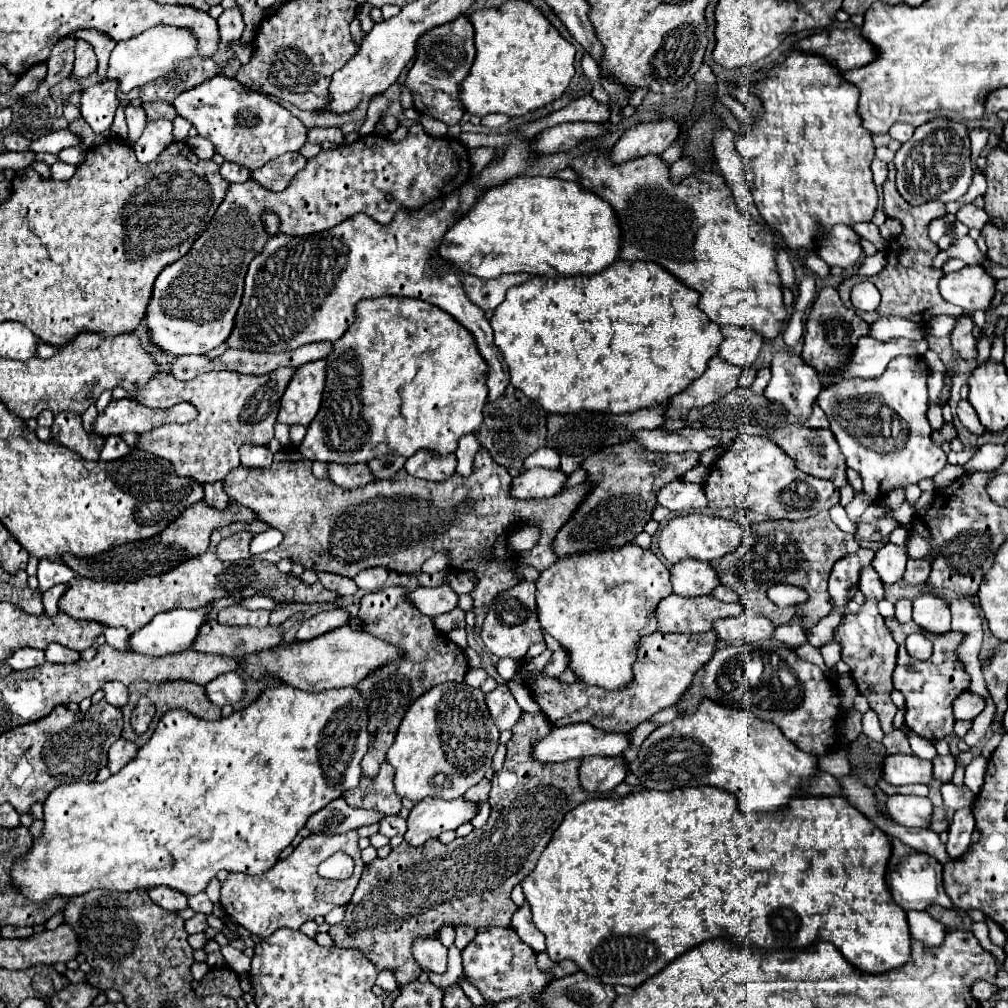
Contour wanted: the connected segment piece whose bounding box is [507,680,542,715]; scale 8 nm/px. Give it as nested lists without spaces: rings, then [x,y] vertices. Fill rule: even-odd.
[[[513,680],[507,682],[507,685],[508,685],[511,693],[515,697],[518,705],[520,706],[520,708],[523,711],[525,711],[531,715],[542,714],[542,711],[541,711],[539,705],[537,705],[537,703],[535,703],[532,695],[530,694],[531,692],[529,691],[529,689],[527,687],[525,687],[522,684],[519,684]]]

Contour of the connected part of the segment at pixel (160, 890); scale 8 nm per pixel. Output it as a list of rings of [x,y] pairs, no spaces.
[[[153,887],[153,889],[149,889],[149,895],[151,895],[153,903],[157,903],[159,907],[163,907],[167,911],[181,911],[187,907],[187,897],[169,887]]]

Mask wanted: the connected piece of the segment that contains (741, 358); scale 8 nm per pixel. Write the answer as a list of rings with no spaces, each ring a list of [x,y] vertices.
[[[723,325],[721,333],[725,341],[719,347],[719,357],[741,369],[751,367],[761,351],[763,337],[757,331],[751,331],[749,327],[731,327],[731,325]]]

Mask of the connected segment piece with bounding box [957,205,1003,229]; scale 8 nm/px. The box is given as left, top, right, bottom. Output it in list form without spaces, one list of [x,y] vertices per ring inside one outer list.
[[[965,205],[957,213],[957,219],[973,229],[983,229],[983,225],[987,225],[987,223],[995,223],[995,227],[1003,227],[1001,219],[991,219],[991,215],[987,215],[983,209],[977,209],[975,205]]]

